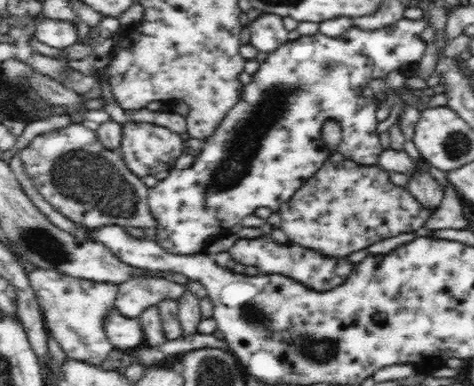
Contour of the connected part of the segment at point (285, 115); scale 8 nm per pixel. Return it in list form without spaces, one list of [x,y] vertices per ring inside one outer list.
[[[406,17],[396,20],[393,24],[375,30],[367,30],[351,24],[344,32],[303,32],[301,36],[295,36],[295,40],[287,40],[285,44],[279,45],[274,52],[269,53],[267,60],[251,72],[251,83],[241,84],[239,102],[235,103],[223,117],[221,124],[217,126],[213,136],[203,140],[203,148],[194,153],[194,161],[191,167],[181,169],[171,169],[169,175],[151,188],[148,193],[148,205],[151,214],[157,219],[157,234],[152,239],[157,244],[174,253],[201,253],[205,252],[207,246],[215,238],[226,234],[229,229],[236,224],[241,224],[241,220],[249,214],[254,214],[255,209],[260,206],[271,208],[273,212],[278,212],[281,204],[285,204],[304,182],[319,168],[323,166],[323,160],[327,158],[327,146],[322,139],[323,124],[327,120],[337,120],[342,129],[342,137],[338,146],[338,151],[347,159],[355,161],[357,164],[367,164],[367,166],[377,165],[383,152],[383,144],[379,141],[379,100],[376,99],[375,92],[370,88],[370,81],[385,79],[390,72],[398,70],[401,66],[409,64],[419,64],[424,52],[427,52],[425,42],[419,37],[421,32],[427,27],[427,22],[423,19],[412,20]]]

